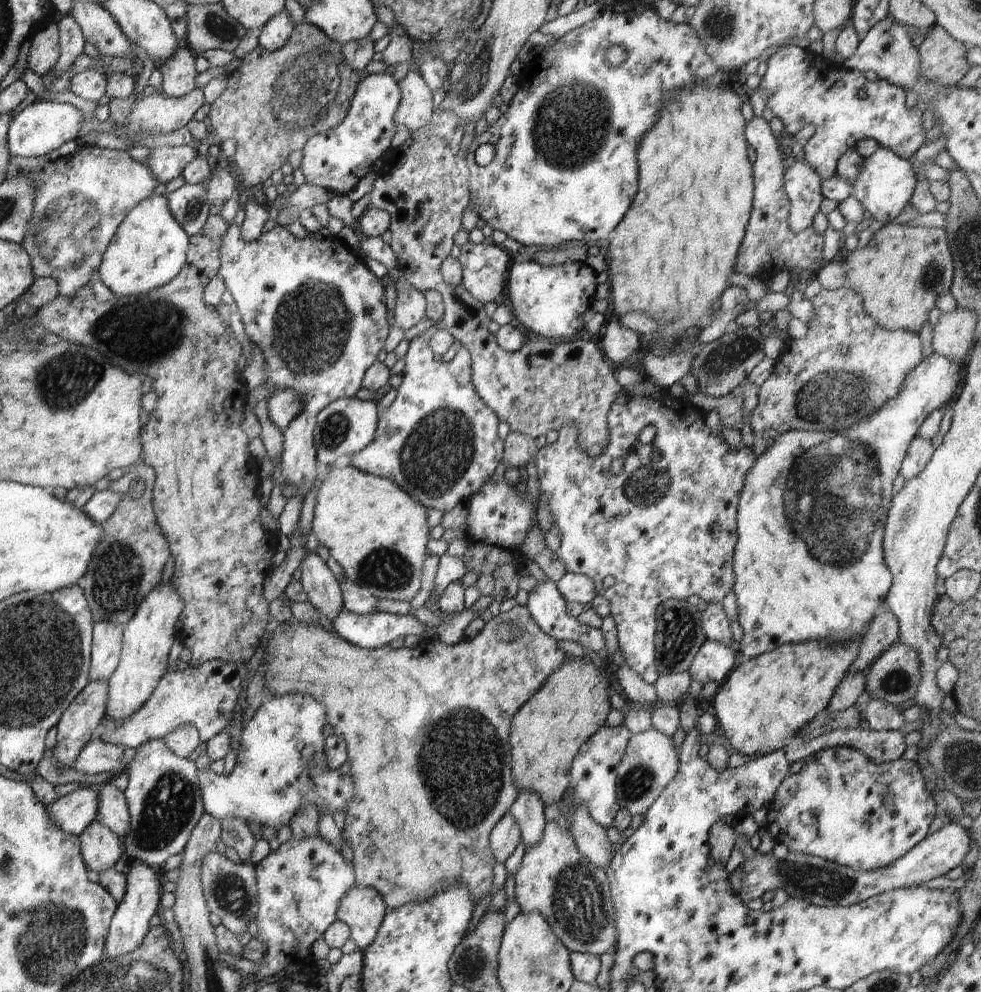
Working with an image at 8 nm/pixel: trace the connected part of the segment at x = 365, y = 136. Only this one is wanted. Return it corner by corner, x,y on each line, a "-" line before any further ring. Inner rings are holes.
387,73
371,74
358,83
346,118
333,129
315,134
309,138
302,149
301,169
305,176
305,182
316,186
323,186
336,195
347,195
352,188
373,169
376,160
388,149
396,126
394,115
401,101
401,90
393,76

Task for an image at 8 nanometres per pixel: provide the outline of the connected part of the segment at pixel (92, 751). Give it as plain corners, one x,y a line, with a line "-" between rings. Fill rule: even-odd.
94,733
78,755
73,768
82,774
98,774
98,772
114,772
116,776
126,771
122,757
125,747
104,742

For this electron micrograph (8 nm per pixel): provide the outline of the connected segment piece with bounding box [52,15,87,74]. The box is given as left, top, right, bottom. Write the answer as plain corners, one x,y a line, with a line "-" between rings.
70,15
64,16
57,24
59,30
60,56
55,68
56,74
64,72
83,53
84,42
80,26

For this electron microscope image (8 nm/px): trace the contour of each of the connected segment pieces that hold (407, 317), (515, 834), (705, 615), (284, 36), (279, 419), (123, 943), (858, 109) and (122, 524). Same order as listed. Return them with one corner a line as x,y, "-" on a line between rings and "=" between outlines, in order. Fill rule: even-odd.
403,276
396,284
396,307
394,308
394,324
402,330
410,330
426,316
427,300
422,290
414,288
=
509,810
494,825
489,841
496,862
504,863
516,850
516,846
521,841
521,830
=
709,602
706,610
701,613
701,627
707,640
735,648
730,623
722,603
=
286,9
276,14
257,31
260,46
270,52
282,48
288,42
295,26
296,23
=
290,389
274,392
267,402
268,418
284,432
290,421
300,412
301,404
298,395
=
133,864
126,876
126,886
106,937
105,956
102,959
117,959
124,953
131,953
137,946
142,944
146,933
150,928
150,918
160,913
159,906
162,895
162,884
160,883
160,871
150,865
=
780,45
772,49
767,60
767,70
761,78
760,88
769,92
766,106
772,110
774,116
780,118
784,124
784,134
794,136
801,128
814,124
816,126
816,146
805,146
805,160
822,178
829,179
836,175
836,163
842,154
856,145
858,140
874,138
882,146
889,148
902,159
908,159
922,146
925,134
922,132
921,118
923,112
916,106
908,110
906,108
906,91
900,87
891,85
884,79
870,81
861,72
851,71
846,68
834,66
834,63
826,59
822,54
818,55
808,49
801,49
794,45
-
864,89
867,98
857,95
858,90
=
140,460
130,465
128,472
122,477
109,482
108,489
122,496
121,501
118,502
112,516
102,525
102,538
92,551
86,572
77,582
84,591
94,623
108,621
124,627
134,616
142,599
161,582
162,570
171,552
154,514
154,483
155,470
-
135,479
145,482
145,491
142,497
132,500
126,493
130,482

